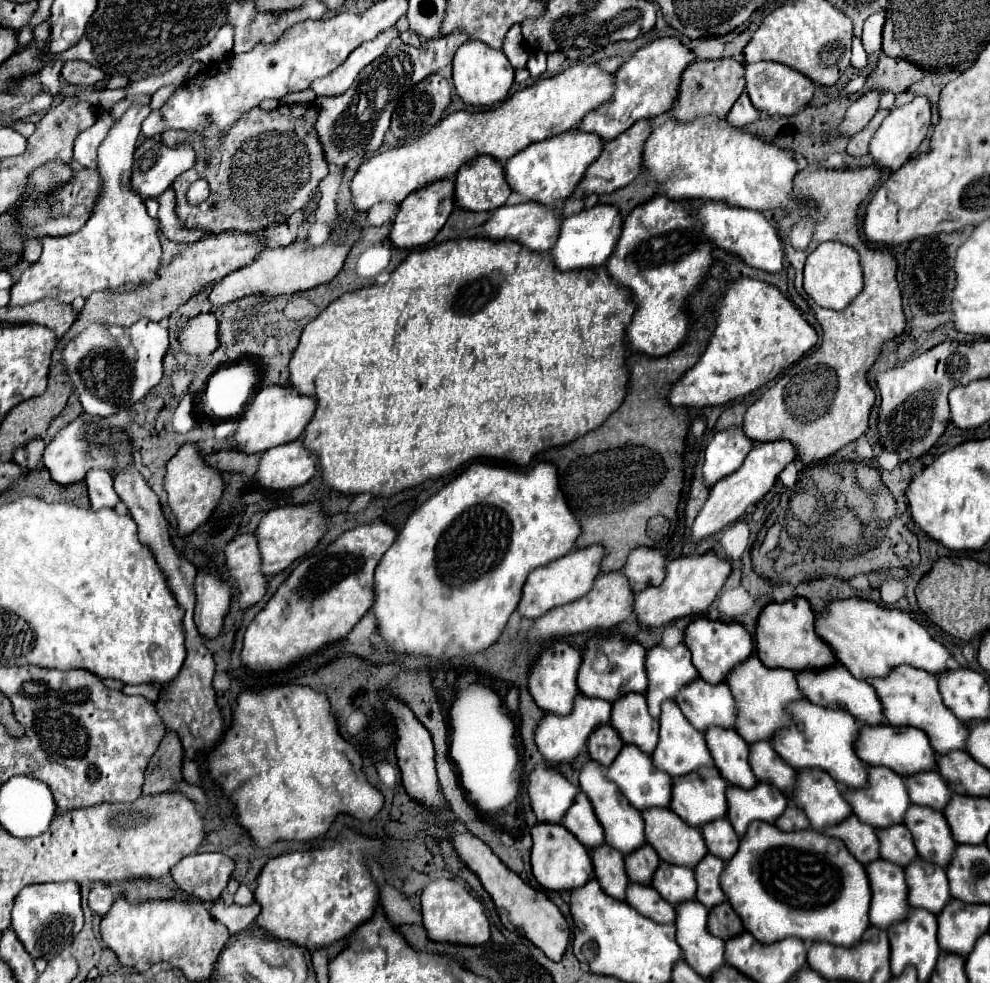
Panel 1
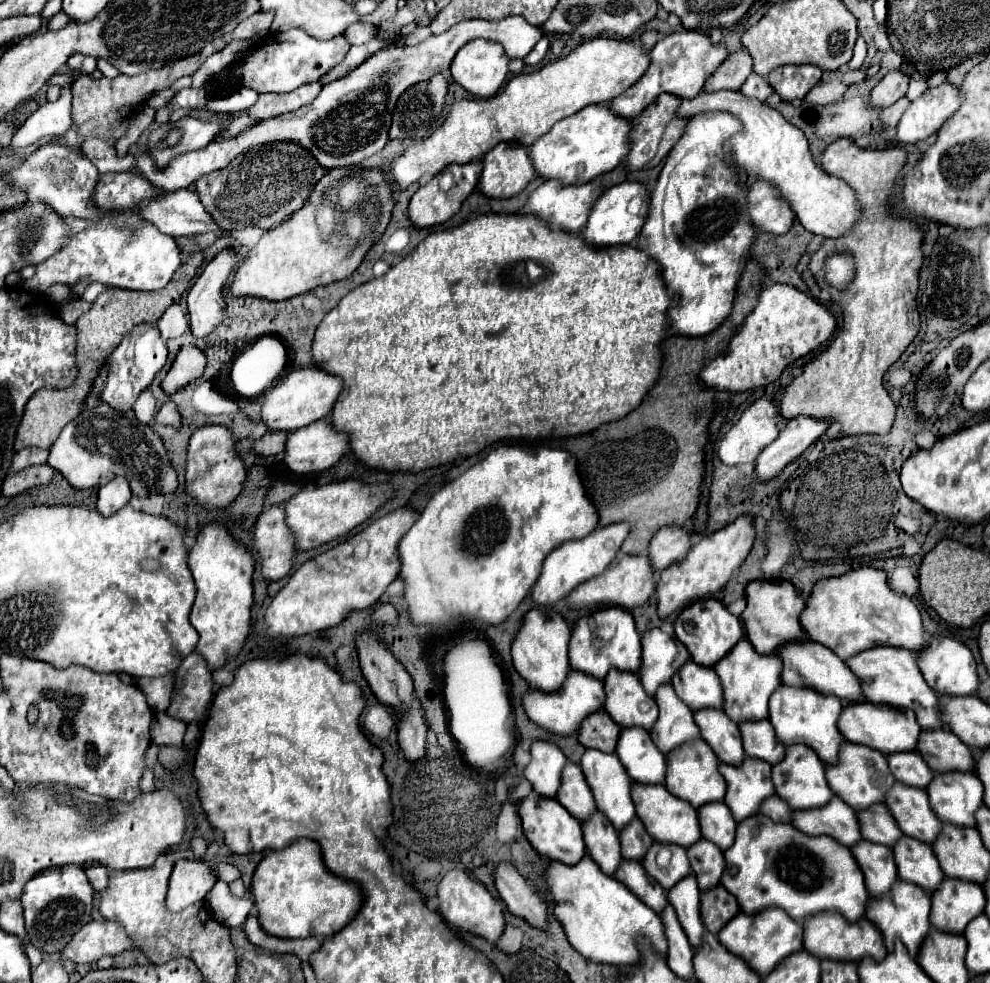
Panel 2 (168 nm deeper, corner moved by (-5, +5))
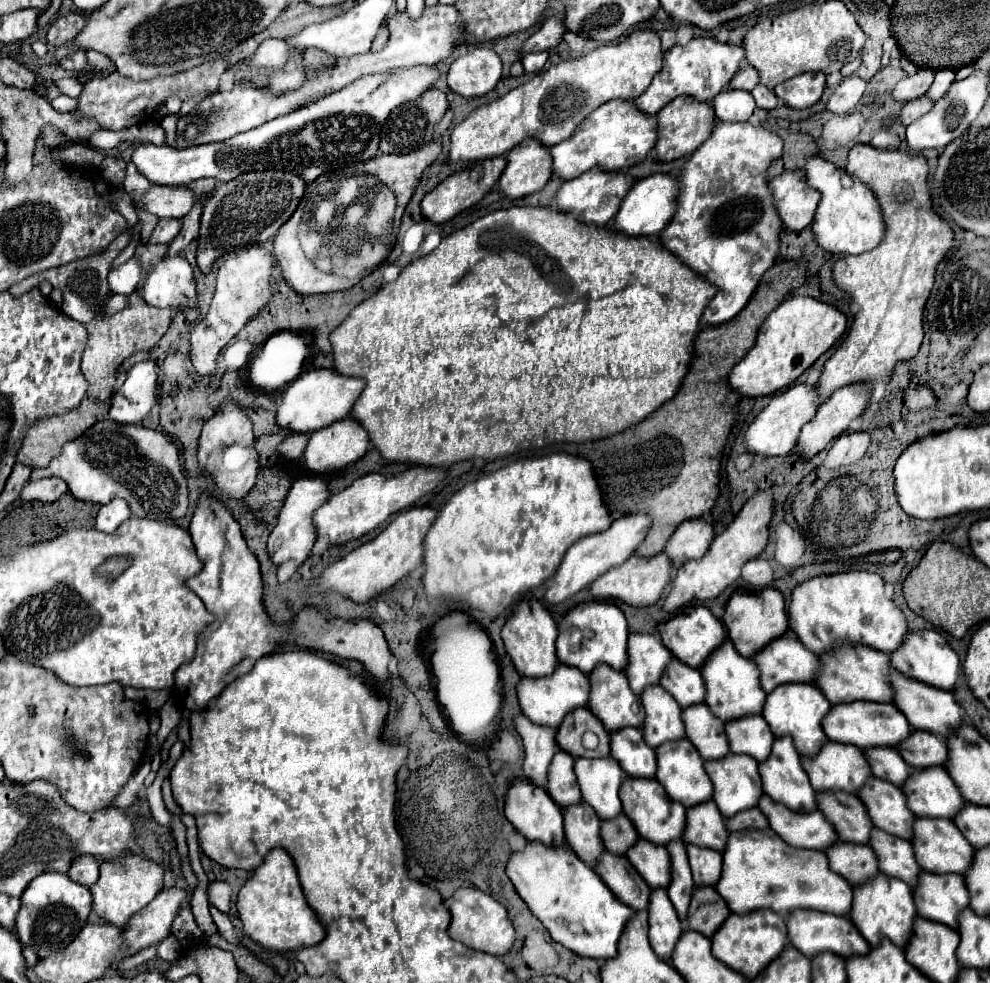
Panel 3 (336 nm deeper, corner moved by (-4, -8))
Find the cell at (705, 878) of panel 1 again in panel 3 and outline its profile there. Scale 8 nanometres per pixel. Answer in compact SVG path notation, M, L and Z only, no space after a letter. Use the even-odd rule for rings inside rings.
M686 846L696 886L716 886L722 874L722 854L708 848Z

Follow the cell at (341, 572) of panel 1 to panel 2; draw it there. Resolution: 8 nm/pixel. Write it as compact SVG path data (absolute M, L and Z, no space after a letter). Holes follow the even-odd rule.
M401 507L395 509L391 513L387 513L385 517L369 523L363 531L359 531L355 537L351 537L345 543L339 543L337 547L329 549L327 553L321 553L309 561L305 561L287 581L287 585L277 593L277 597L273 599L273 603L269 605L267 613L265 613L265 625L267 625L267 633L269 637L275 635L305 635L305 633L315 633L315 631L323 631L329 629L337 623L341 623L345 619L347 613L351 613L353 609L367 609L371 605L375 605L379 601L379 597L385 593L385 589L389 587L389 583L399 575L399 539L413 527L415 519L419 517L419 513L411 507ZM359 543L363 547L361 555L357 553Z

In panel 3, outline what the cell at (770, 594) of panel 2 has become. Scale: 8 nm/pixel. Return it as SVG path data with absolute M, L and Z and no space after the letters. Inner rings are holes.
M762 588L762 590L738 590L732 594L726 614L724 614L724 624L728 630L728 638L734 642L738 652L742 656L752 658L760 650L764 650L772 640L780 638L788 630L788 614L786 614L786 602L780 590L776 588Z

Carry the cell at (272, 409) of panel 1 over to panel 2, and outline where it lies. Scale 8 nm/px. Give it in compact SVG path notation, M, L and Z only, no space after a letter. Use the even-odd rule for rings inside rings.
M317 367L293 369L291 373L283 375L279 379L279 383L271 387L271 391L265 393L267 399L265 399L263 409L261 409L263 423L271 431L287 431L287 433L297 431L305 425L311 425L313 421L327 417L341 391L343 391L343 381L337 375L331 375L331 373L317 369Z

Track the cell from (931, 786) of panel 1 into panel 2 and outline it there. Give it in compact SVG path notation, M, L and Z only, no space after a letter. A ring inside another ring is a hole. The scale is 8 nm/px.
M913 751L911 755L887 755L887 765L897 781L911 787L925 789L933 779L933 771L927 767L923 757Z

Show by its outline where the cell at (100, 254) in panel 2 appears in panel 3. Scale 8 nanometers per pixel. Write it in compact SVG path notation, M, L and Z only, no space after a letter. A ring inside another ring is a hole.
M166 256L150 266L150 274L144 278L140 290L142 298L146 304L156 306L156 308L166 308L166 306L178 306L178 308L196 308L196 290L192 284L192 268L186 258L182 256Z

